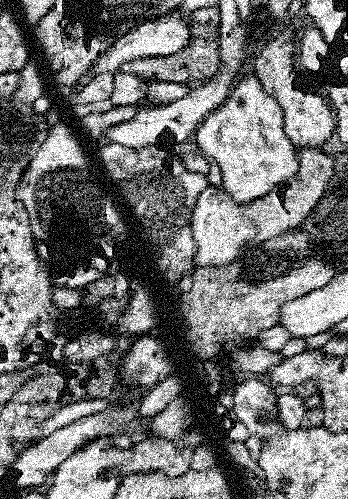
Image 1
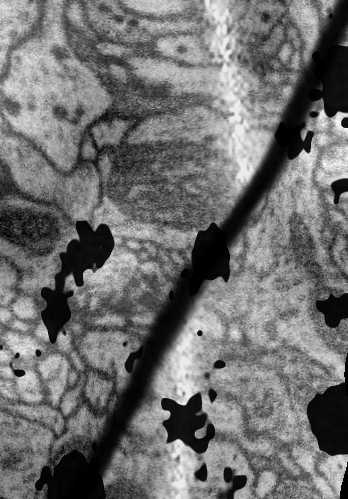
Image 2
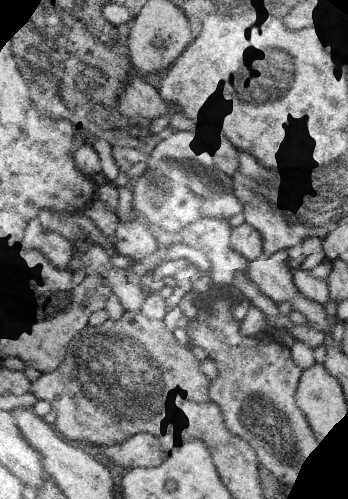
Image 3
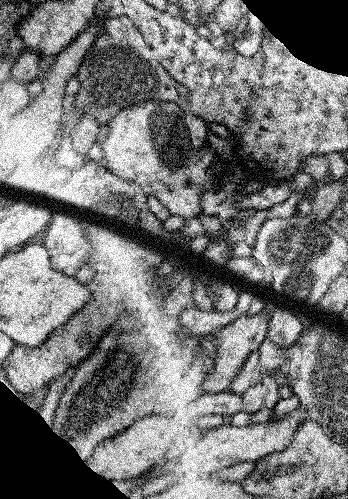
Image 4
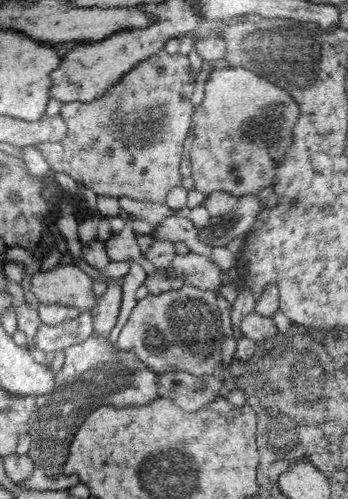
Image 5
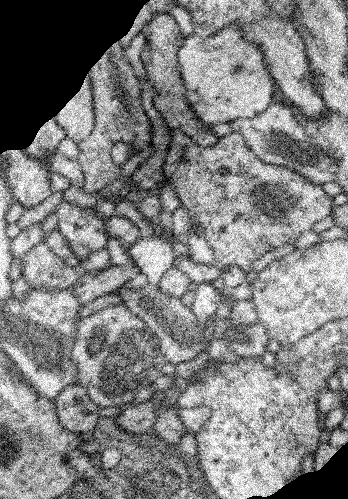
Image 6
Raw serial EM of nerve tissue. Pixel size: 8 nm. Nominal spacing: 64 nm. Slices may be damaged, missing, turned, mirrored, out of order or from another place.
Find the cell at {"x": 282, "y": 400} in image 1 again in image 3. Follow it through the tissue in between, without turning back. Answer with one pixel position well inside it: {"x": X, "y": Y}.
{"x": 343, "y": 280}

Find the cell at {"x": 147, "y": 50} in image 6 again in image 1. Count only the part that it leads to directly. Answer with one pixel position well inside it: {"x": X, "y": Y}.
{"x": 223, "y": 229}

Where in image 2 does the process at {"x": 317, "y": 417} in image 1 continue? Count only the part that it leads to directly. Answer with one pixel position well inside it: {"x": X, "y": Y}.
{"x": 4, "y": 388}

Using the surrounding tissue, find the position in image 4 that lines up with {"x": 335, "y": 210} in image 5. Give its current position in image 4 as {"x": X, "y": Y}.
{"x": 263, "y": 83}

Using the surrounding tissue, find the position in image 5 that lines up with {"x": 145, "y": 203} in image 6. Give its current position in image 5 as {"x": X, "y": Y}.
{"x": 75, "y": 215}

